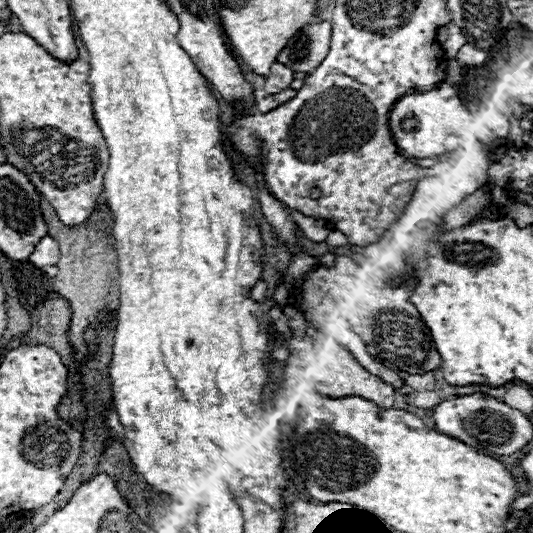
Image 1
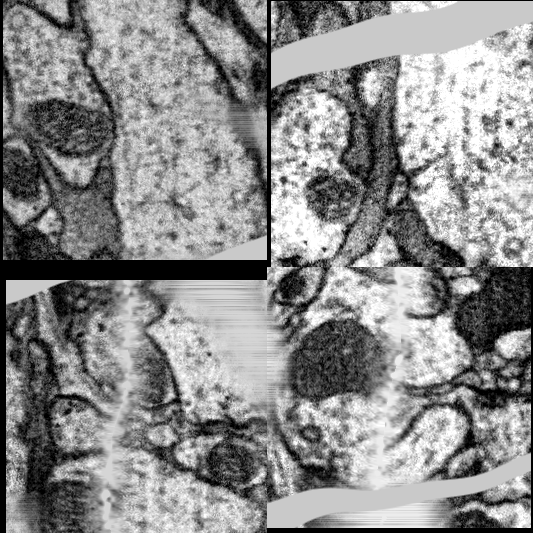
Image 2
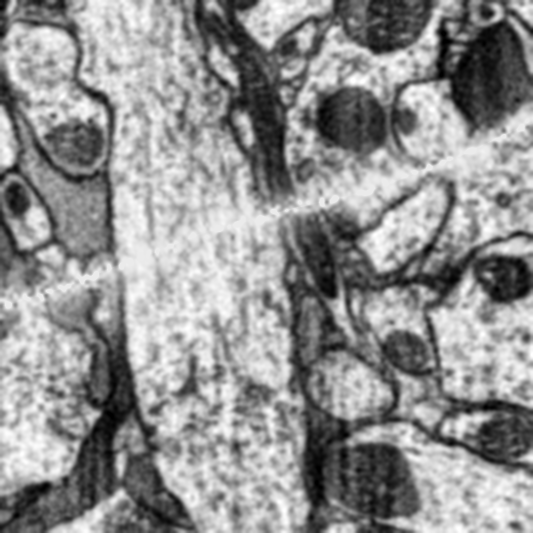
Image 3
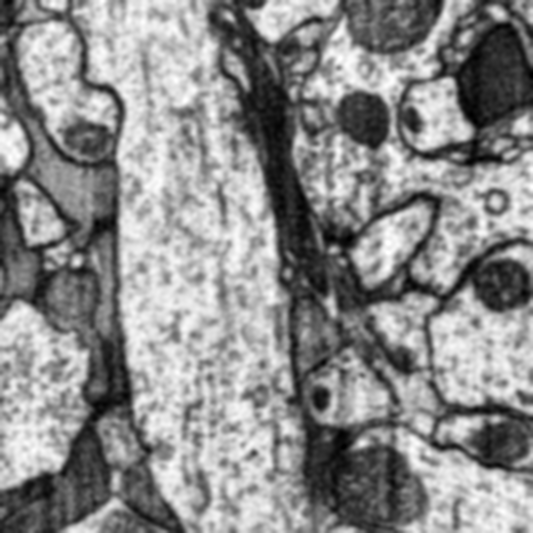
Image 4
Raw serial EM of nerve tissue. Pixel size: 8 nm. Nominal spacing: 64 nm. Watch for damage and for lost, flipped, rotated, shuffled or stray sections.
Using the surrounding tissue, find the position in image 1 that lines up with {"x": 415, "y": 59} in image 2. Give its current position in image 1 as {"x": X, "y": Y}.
{"x": 133, "y": 306}

